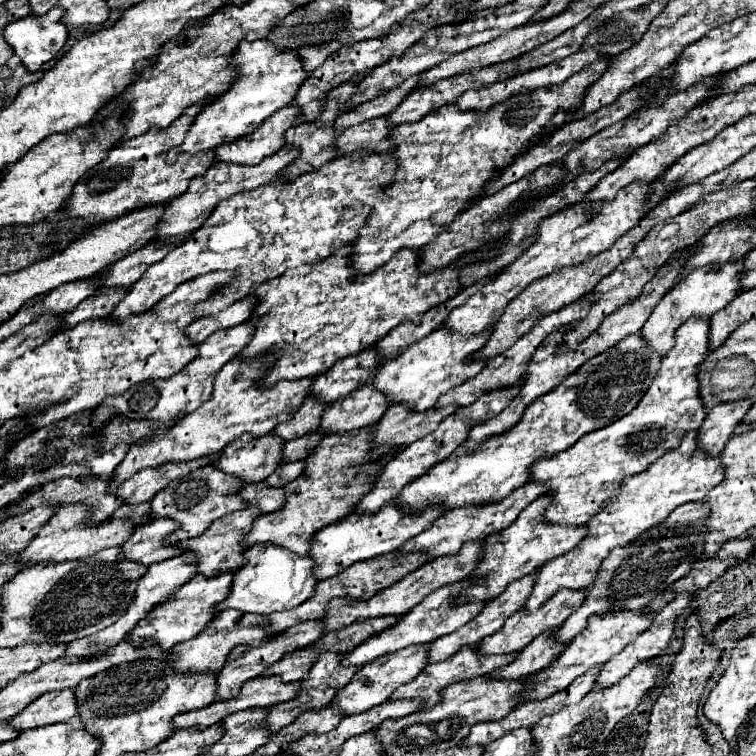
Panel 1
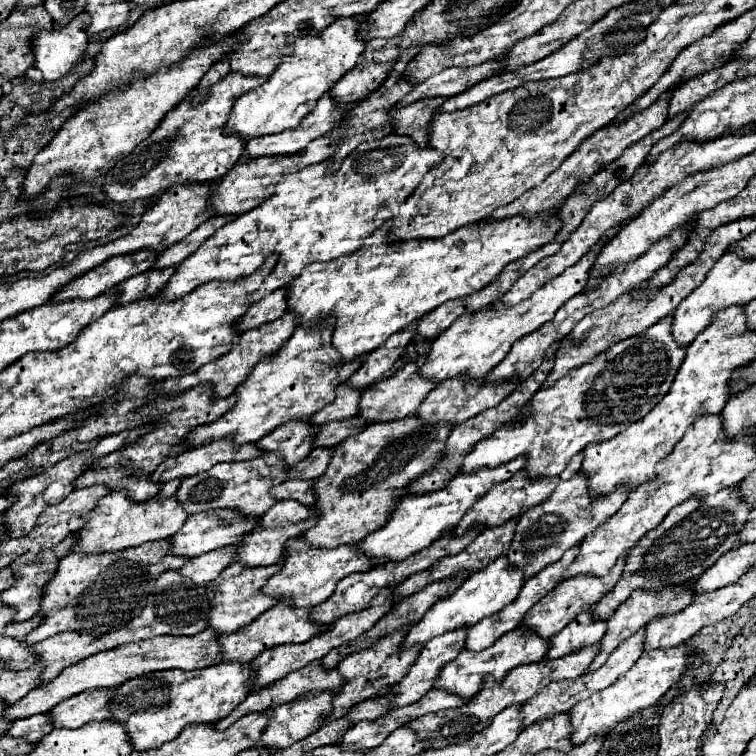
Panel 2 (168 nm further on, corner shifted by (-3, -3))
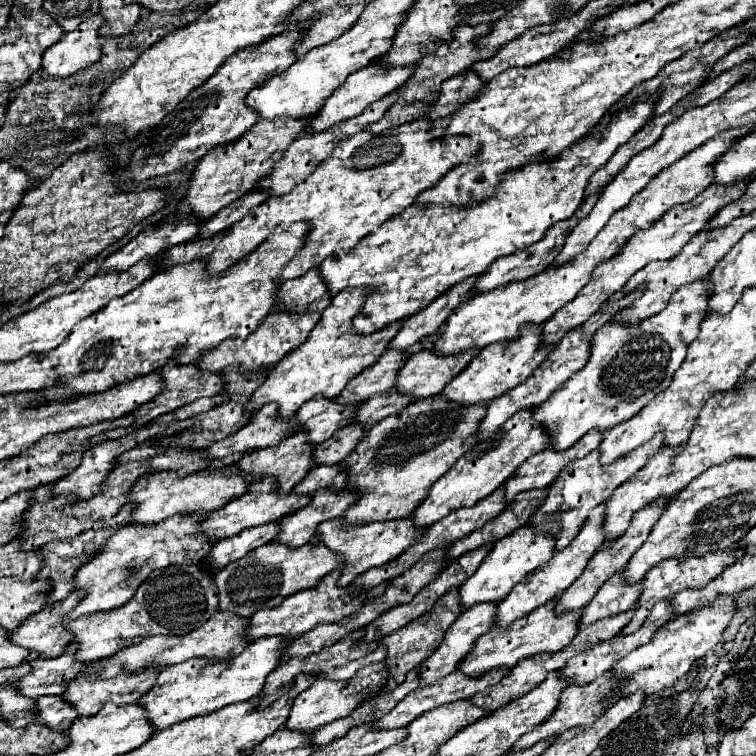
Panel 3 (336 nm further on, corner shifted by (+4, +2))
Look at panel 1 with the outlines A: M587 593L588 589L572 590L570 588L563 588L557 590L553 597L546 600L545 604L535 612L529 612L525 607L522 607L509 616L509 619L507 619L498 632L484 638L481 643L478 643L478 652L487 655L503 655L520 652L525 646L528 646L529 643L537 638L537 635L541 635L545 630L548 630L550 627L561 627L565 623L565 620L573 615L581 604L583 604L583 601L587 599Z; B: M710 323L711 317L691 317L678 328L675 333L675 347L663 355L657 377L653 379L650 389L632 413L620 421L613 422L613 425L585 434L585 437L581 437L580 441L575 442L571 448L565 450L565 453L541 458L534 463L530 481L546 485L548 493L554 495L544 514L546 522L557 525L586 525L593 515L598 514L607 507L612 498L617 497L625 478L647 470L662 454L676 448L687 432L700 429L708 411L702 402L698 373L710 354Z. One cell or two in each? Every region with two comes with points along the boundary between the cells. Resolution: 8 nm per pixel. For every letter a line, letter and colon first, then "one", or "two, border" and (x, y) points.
A: one
B: one

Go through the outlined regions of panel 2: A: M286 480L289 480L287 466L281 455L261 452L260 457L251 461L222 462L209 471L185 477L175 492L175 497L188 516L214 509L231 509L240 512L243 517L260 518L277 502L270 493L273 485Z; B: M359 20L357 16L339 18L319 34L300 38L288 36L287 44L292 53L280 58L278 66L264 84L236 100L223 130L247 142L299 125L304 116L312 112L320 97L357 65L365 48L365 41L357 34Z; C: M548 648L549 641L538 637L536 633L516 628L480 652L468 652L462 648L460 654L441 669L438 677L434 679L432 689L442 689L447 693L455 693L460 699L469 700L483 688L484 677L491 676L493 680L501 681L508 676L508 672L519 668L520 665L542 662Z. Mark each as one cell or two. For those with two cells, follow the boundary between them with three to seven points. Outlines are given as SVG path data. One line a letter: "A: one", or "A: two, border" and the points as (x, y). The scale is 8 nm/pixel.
A: one
B: one
C: one

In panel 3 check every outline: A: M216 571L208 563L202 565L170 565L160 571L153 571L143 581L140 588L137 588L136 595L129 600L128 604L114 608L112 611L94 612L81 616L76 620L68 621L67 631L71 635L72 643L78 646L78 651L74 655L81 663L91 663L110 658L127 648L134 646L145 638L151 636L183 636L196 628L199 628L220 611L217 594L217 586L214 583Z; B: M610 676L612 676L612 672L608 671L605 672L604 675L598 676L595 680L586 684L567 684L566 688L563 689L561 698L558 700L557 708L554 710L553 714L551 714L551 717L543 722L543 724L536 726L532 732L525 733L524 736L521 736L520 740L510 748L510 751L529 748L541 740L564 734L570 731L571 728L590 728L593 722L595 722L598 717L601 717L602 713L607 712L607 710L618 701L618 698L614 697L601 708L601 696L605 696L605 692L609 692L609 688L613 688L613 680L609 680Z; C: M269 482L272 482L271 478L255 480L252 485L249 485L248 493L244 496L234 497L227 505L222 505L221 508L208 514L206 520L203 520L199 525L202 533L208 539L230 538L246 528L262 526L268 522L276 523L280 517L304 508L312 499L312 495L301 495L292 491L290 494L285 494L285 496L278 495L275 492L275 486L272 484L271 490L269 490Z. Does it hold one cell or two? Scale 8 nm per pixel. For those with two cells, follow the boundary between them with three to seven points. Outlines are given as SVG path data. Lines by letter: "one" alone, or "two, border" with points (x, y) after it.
A: one
B: one
C: one

